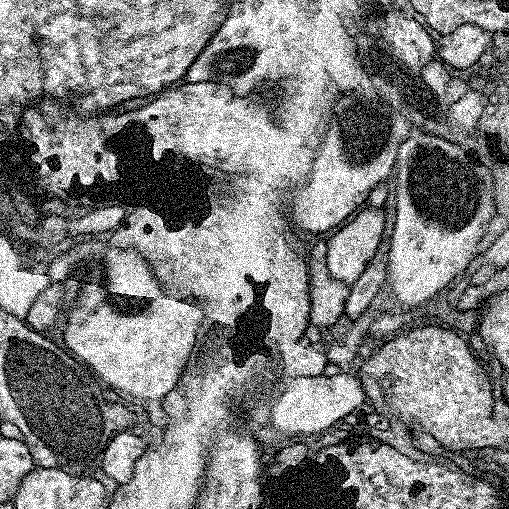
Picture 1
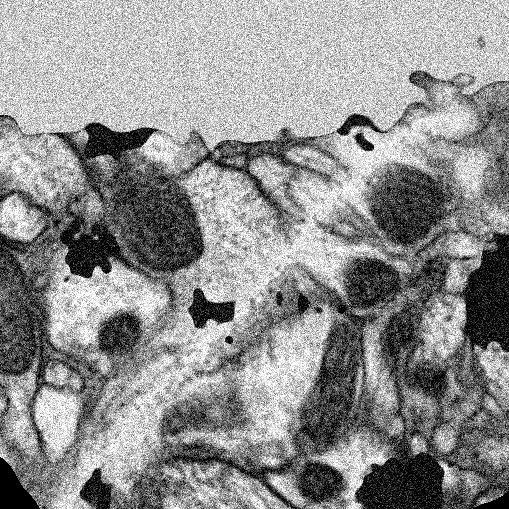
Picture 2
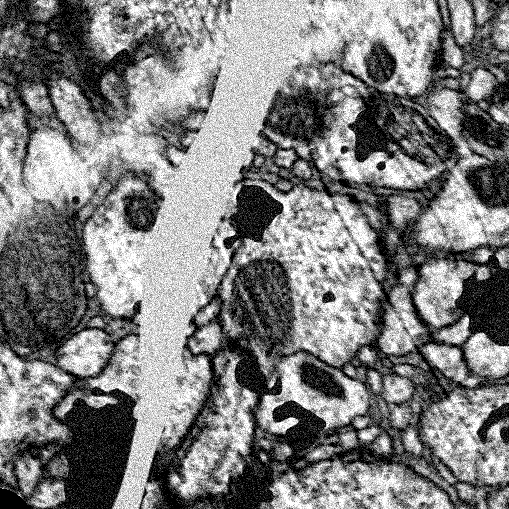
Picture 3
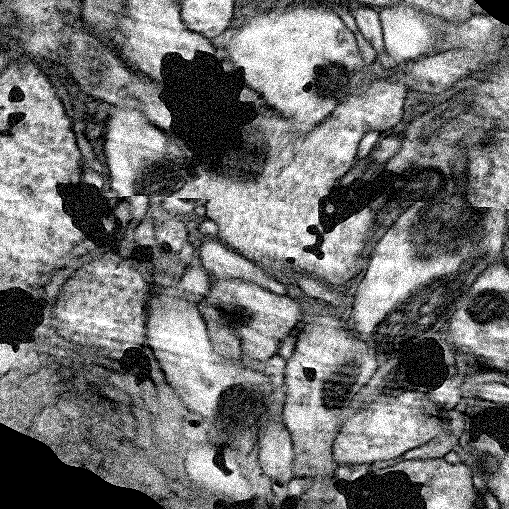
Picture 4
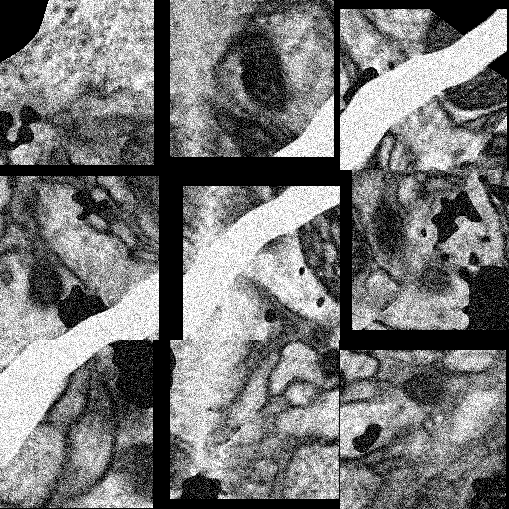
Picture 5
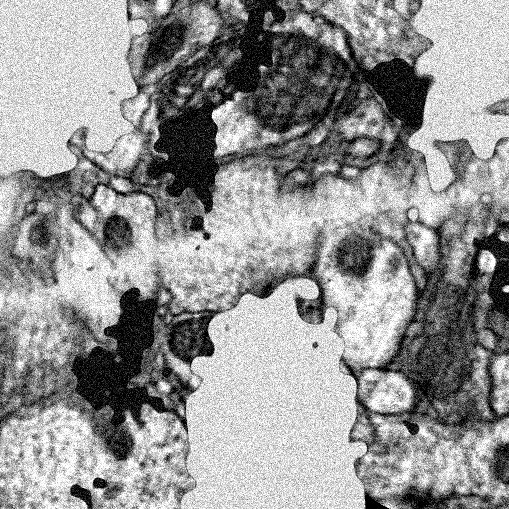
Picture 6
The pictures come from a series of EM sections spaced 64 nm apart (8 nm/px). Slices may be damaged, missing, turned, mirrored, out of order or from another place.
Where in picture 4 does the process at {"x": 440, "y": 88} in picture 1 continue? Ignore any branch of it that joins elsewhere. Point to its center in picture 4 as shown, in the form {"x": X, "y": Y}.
{"x": 300, "y": 469}

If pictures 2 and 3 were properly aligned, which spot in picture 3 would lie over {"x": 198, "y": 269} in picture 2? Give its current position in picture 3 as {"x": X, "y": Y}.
{"x": 270, "y": 249}

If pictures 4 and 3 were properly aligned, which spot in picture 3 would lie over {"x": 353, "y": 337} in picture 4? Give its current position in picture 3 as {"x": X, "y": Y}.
{"x": 448, "y": 187}

